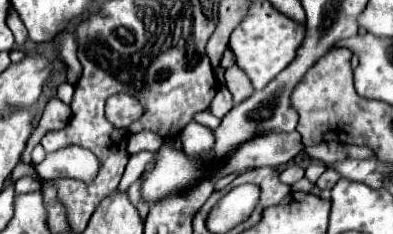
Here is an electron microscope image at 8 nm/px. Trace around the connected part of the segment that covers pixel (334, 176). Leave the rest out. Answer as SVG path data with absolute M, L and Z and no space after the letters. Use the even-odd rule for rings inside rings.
M326 169L326 171L322 173L322 177L316 181L316 185L318 185L320 189L332 189L332 187L338 183L338 179L340 179L340 175L338 175L334 169Z

